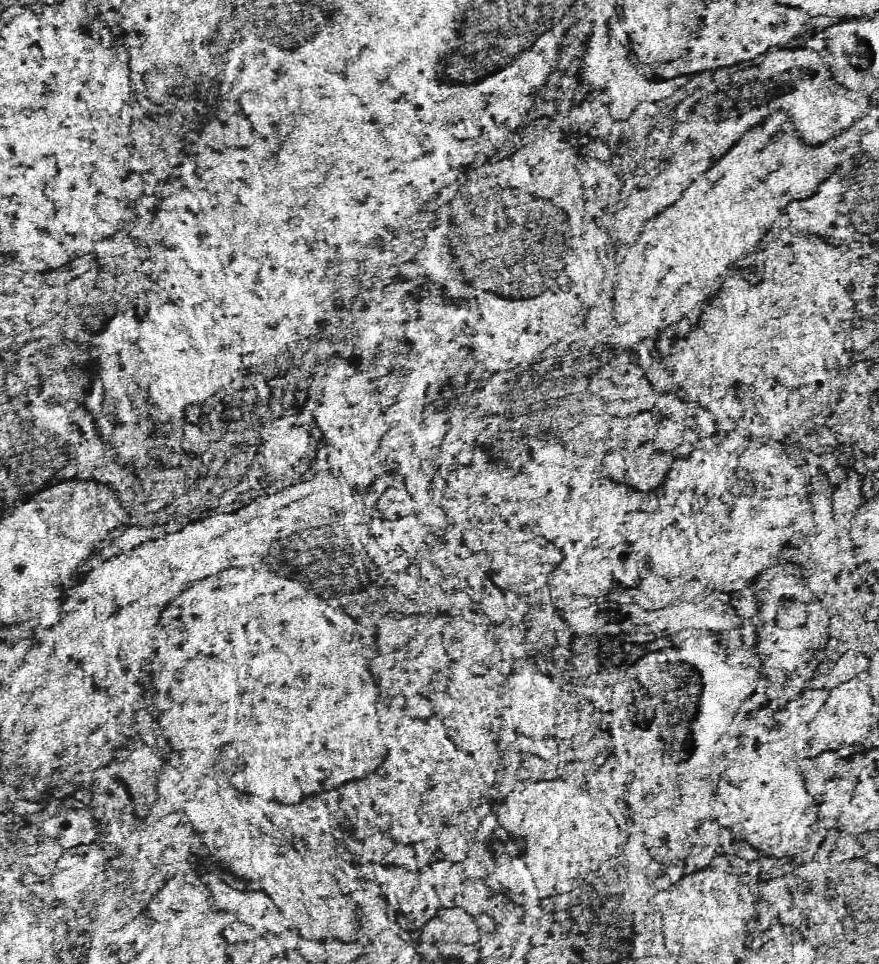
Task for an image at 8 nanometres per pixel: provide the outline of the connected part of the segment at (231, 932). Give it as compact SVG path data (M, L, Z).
M231 924L225 928L225 938L229 944L241 946L243 942L253 942L257 938L257 934L245 924Z

